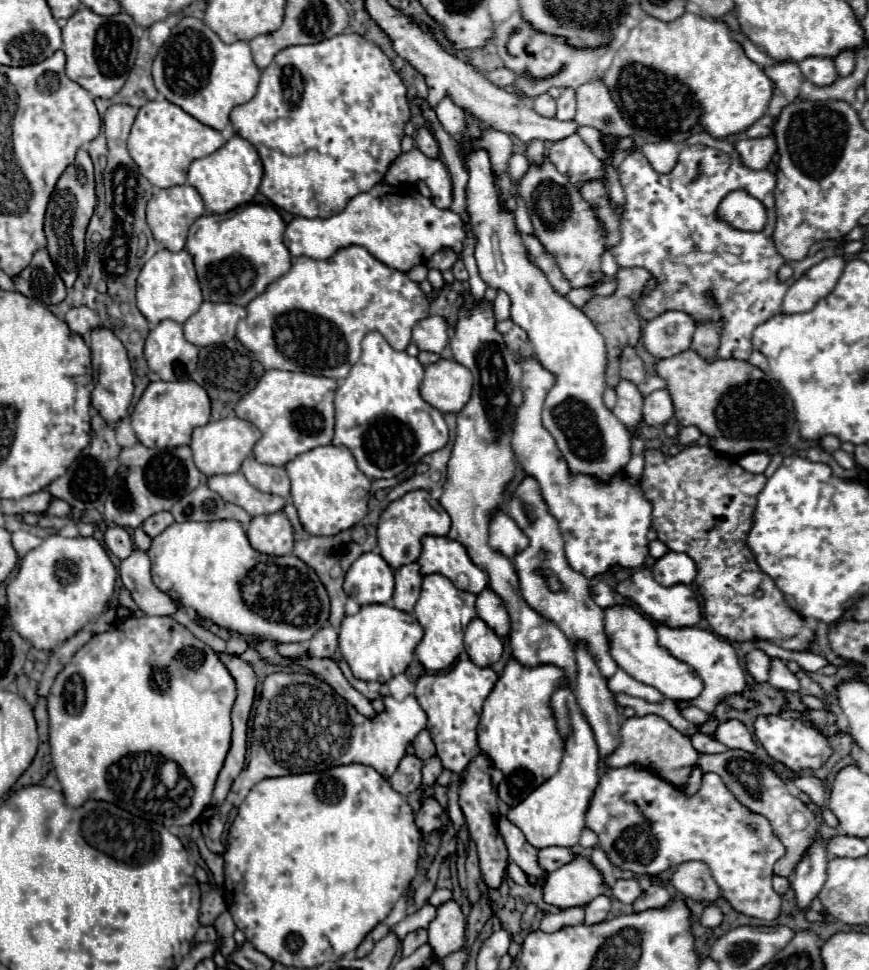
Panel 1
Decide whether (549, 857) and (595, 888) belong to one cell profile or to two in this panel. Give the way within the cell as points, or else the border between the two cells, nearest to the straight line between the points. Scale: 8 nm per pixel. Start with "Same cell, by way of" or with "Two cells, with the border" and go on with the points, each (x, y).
Two cells, with the border (549, 873), (561, 868), (564, 864), (569, 864), (574, 860), (575, 855)

